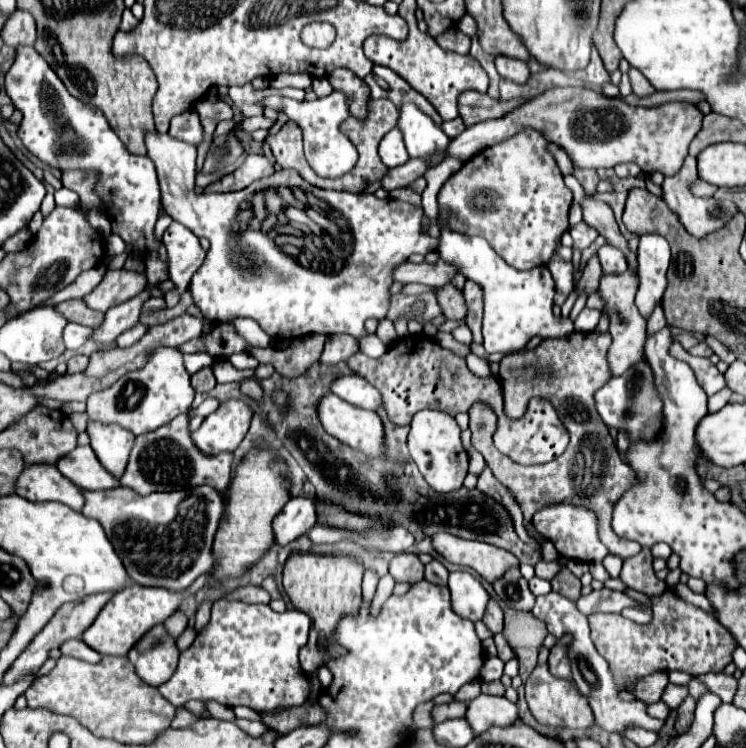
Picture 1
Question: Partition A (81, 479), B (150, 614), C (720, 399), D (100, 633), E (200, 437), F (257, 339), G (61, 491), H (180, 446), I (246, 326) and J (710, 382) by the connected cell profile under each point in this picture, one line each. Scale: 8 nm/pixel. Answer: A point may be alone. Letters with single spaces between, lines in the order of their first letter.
A
B D
C
E
F I
G
H
J

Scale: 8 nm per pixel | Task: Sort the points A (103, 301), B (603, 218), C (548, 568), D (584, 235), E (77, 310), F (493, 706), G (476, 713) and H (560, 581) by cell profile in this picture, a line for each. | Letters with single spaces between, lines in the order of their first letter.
A
B
C
D
E
F G
H

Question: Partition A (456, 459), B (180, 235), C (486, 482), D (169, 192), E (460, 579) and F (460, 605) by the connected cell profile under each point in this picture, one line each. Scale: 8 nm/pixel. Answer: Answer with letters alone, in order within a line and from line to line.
A
B
C
D
E F

